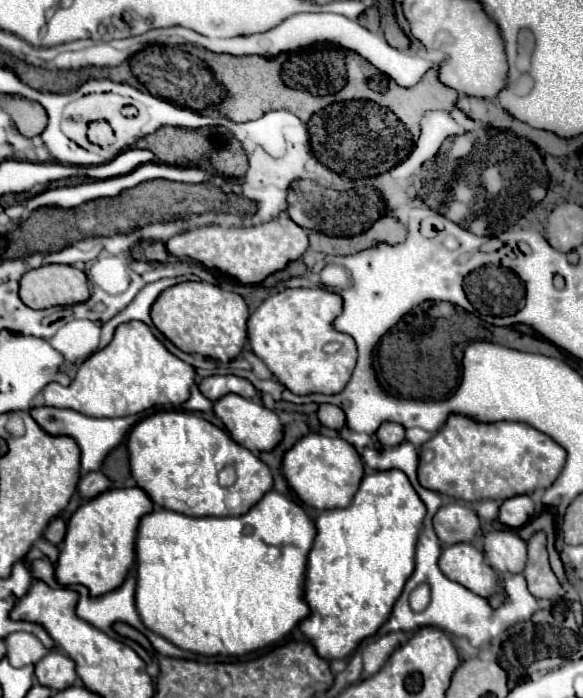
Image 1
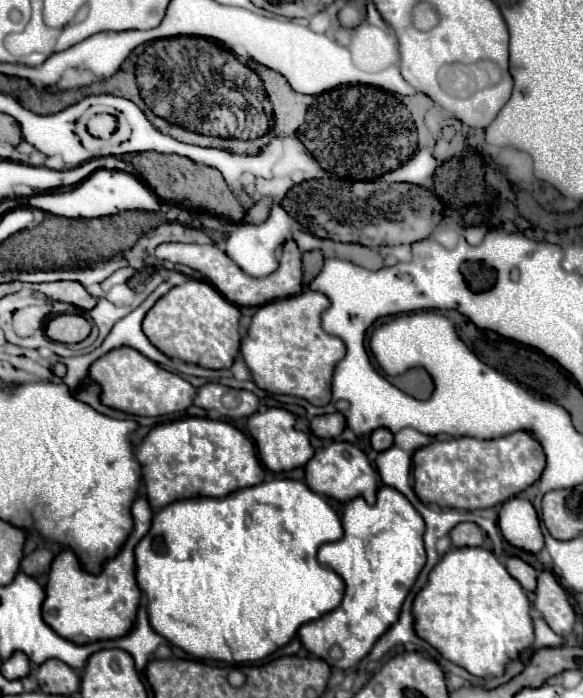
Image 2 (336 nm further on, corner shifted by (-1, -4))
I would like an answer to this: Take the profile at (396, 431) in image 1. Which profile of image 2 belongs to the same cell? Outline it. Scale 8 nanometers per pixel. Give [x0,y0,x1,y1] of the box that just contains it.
[371,429,393,451]

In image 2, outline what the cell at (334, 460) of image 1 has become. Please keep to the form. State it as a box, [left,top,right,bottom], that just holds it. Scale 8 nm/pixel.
[305,441,377,503]

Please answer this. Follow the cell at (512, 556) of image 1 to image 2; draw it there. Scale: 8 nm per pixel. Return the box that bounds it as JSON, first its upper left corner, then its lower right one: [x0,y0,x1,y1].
[505,557,535,591]

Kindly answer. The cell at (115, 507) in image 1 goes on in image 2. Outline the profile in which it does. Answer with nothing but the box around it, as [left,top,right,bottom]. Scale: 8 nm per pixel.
[43,499,151,643]

